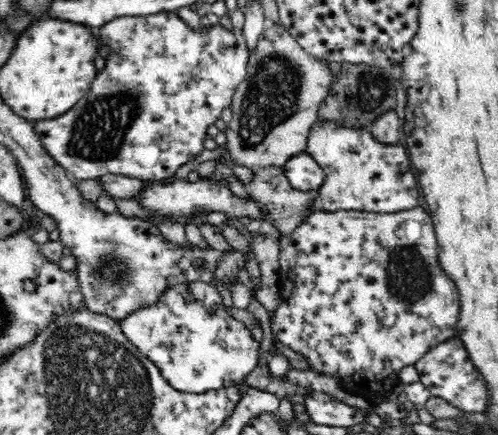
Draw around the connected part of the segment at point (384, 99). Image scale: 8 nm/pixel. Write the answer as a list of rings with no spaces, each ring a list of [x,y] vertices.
[[[330,62],[333,81],[326,98],[318,109],[319,120],[339,122],[346,128],[362,128],[373,123],[378,116],[396,108],[396,82],[390,75],[390,69],[348,62]]]

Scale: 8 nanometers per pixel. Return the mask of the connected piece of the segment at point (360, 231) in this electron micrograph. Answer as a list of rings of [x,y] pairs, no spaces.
[[[412,207],[391,213],[364,211],[316,211],[288,236],[280,249],[280,292],[278,309],[270,316],[274,341],[289,346],[309,360],[308,370],[336,377],[338,383],[350,393],[359,393],[368,398],[372,406],[380,405],[390,396],[395,382],[404,366],[415,365],[432,347],[457,335],[456,326],[460,311],[460,295],[452,279],[444,273],[437,258],[436,231],[431,216],[422,207]]]

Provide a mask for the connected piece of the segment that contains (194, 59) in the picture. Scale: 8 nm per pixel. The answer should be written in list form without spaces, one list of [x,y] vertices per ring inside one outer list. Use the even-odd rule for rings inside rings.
[[[158,12],[158,14],[148,14],[148,16],[119,16],[104,24],[104,26],[95,28],[96,36],[100,39],[103,48],[111,48],[112,54],[106,59],[106,65],[90,84],[90,90],[78,100],[78,102],[63,115],[51,119],[42,119],[32,122],[40,142],[46,149],[46,152],[74,179],[98,178],[104,174],[124,175],[132,178],[138,178],[142,181],[161,182],[161,180],[173,177],[173,174],[186,164],[193,156],[204,150],[204,140],[207,136],[206,130],[211,124],[214,124],[220,117],[221,112],[231,106],[231,102],[238,85],[244,80],[247,74],[247,63],[251,56],[247,47],[243,31],[233,28],[228,31],[220,24],[201,29],[192,29],[175,12]]]

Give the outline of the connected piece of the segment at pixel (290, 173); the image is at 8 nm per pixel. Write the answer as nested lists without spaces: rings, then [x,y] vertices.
[[[306,152],[292,156],[284,164],[284,173],[286,173],[290,185],[302,191],[316,190],[326,180],[324,169]]]

